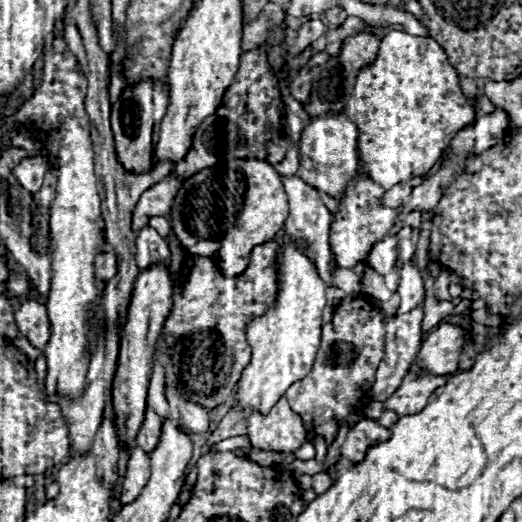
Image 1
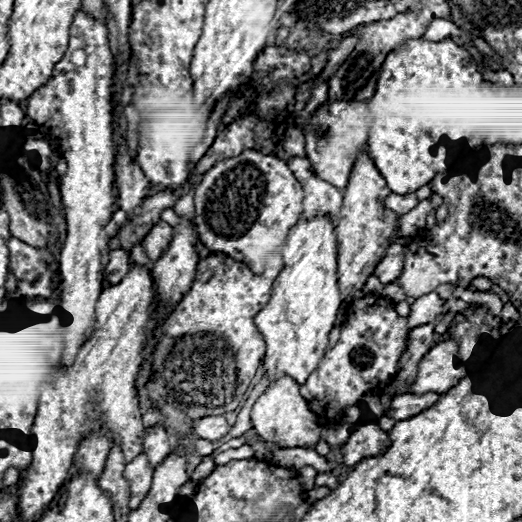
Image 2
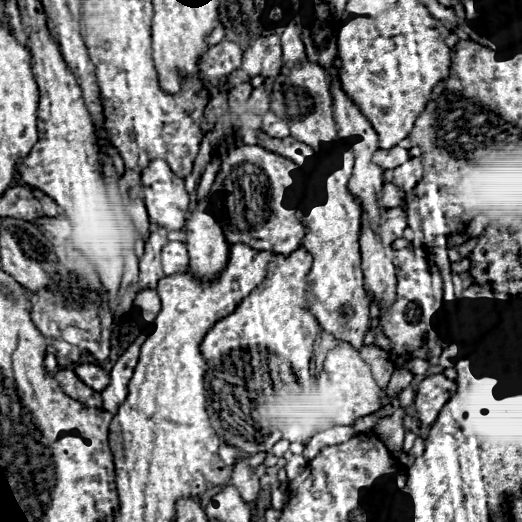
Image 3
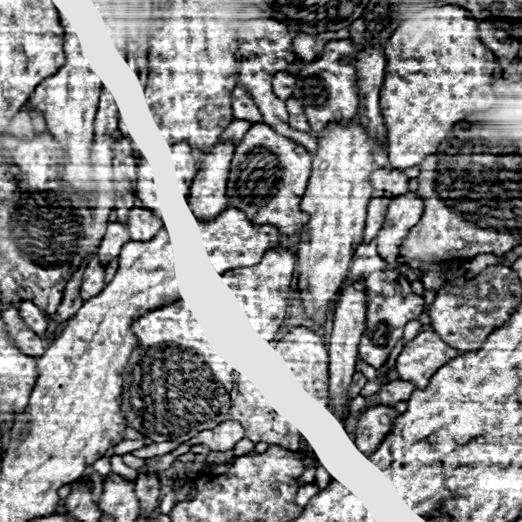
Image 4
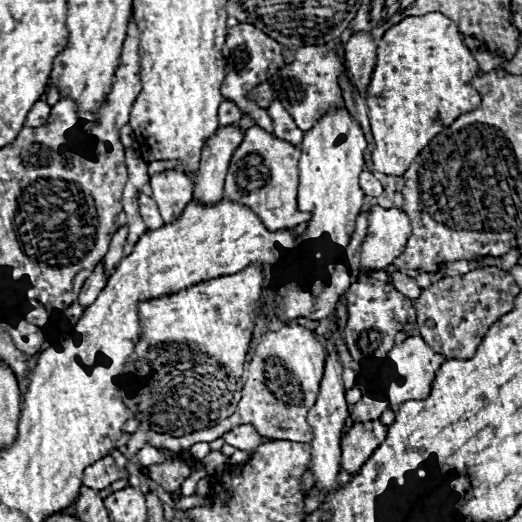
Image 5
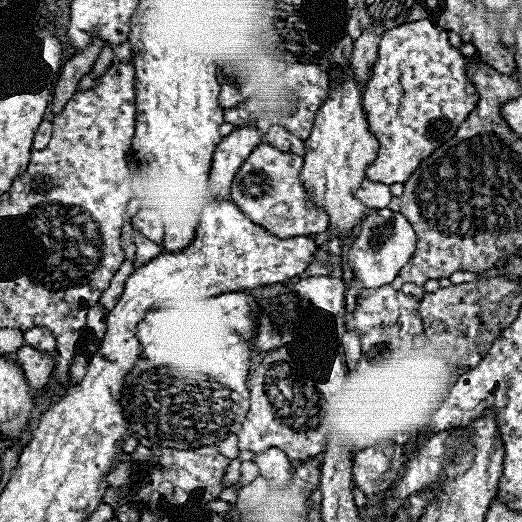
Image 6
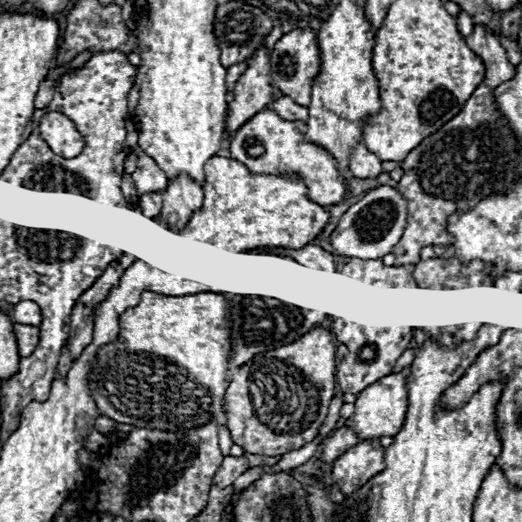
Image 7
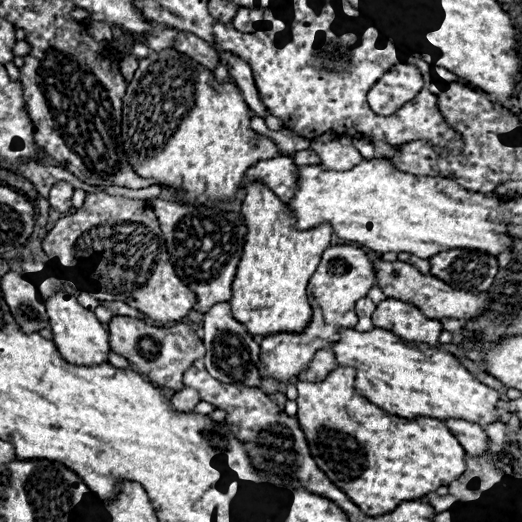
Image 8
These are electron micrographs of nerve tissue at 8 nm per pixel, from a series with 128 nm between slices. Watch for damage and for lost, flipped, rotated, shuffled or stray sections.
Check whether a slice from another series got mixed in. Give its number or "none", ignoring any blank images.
none

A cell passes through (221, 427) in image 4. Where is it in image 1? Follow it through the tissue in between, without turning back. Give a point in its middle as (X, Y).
(191, 416)

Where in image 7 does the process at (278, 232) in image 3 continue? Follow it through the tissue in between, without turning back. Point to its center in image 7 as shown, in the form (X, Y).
(267, 146)

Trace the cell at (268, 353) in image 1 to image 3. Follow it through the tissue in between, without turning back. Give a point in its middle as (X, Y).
(336, 291)

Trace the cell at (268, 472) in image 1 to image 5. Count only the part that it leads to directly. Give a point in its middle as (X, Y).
(253, 506)

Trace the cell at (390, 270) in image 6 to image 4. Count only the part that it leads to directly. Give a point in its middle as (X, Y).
(404, 212)

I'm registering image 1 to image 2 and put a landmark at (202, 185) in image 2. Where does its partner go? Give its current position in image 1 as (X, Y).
(186, 188)

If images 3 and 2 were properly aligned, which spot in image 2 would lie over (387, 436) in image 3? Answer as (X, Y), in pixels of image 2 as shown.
(303, 468)

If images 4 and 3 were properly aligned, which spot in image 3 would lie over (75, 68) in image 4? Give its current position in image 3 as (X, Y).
(63, 124)

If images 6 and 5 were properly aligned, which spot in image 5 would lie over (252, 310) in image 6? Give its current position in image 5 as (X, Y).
(244, 293)

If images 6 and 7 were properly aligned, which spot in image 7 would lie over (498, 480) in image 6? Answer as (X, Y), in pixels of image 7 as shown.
(481, 482)

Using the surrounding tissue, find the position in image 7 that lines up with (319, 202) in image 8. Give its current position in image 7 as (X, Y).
(197, 174)

